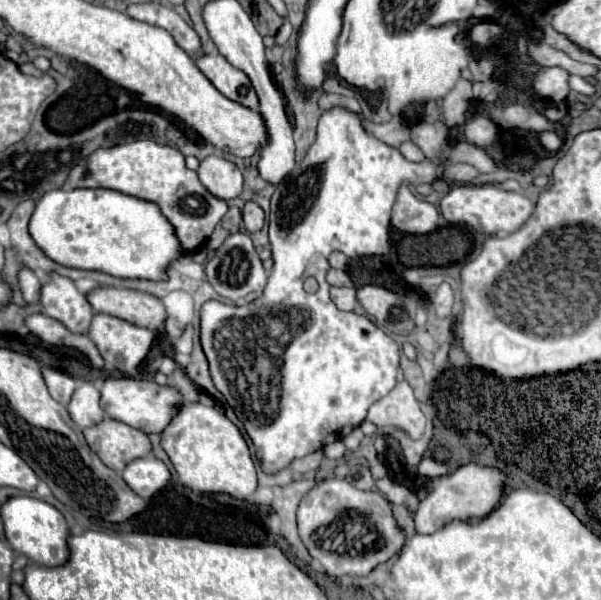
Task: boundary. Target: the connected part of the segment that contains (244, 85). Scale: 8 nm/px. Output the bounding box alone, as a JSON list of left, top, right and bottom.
[197,55,259,109]

